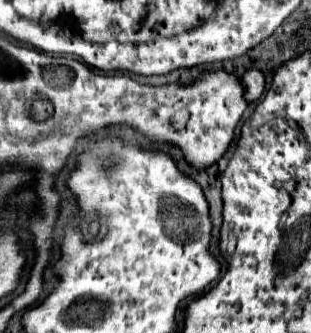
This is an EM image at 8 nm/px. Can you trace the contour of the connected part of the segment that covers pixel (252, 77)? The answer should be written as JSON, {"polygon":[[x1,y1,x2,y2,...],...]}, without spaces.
{"polygon":[[253,67,253,69,249,69,249,71,243,75,241,83,243,83,243,89,245,89,245,93,243,93,245,101,247,101,247,103,255,103,255,101,261,97,261,93,263,93,263,85,265,85,263,73,261,73,257,67]]}

